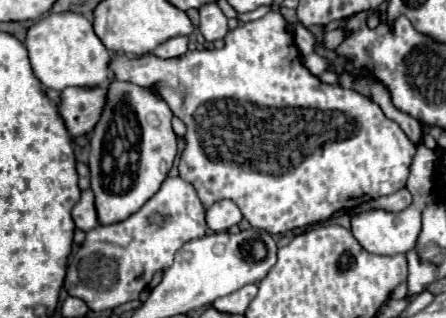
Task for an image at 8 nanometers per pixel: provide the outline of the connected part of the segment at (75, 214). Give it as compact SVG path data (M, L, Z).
M92 189L82 191L80 201L78 201L76 207L72 209L72 219L74 219L76 227L82 229L82 231L90 231L90 229L98 227L96 209L94 209L94 193L92 193Z

